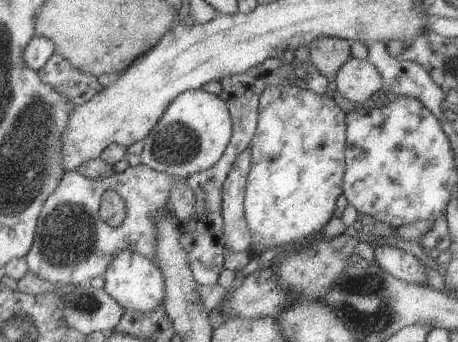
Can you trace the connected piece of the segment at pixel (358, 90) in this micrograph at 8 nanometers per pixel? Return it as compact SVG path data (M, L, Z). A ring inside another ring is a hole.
M350 57L335 74L336 90L354 106L359 106L369 96L379 90L382 78L377 69L367 59Z

